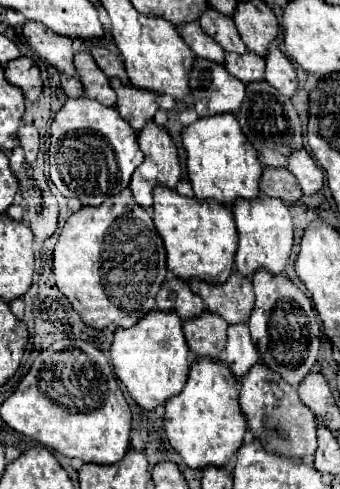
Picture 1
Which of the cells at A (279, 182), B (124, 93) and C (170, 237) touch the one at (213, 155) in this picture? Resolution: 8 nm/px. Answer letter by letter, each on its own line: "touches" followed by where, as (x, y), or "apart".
A: touches (259, 180)
B: apart
C: touches (213, 199)

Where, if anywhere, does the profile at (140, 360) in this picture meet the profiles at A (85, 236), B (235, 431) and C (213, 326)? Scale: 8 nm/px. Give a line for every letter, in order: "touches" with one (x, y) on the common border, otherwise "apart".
A: touches (137, 320)
B: touches (182, 389)
C: touches (185, 337)

